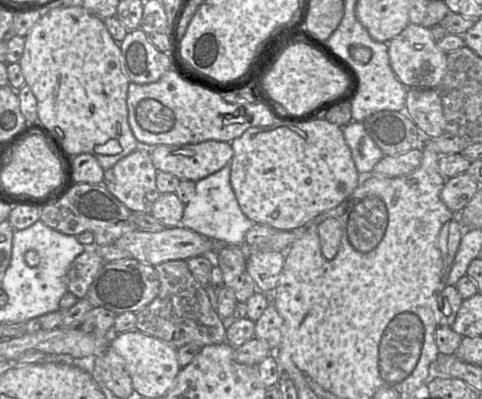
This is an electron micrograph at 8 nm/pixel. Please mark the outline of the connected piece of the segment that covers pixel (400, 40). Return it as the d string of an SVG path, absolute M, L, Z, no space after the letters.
M409 23L407 27L388 44L390 66L407 88L437 89L447 68L447 53L437 47L430 29Z

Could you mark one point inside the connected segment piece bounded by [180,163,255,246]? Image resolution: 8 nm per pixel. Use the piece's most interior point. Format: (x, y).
(214, 212)

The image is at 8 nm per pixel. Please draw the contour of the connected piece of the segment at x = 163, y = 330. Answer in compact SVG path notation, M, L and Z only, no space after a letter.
M172 260L154 266L154 268L159 277L159 293L149 305L136 313L136 330L153 336L176 349L186 344L204 347L226 342L227 329L213 309L207 292L190 272L186 260Z

